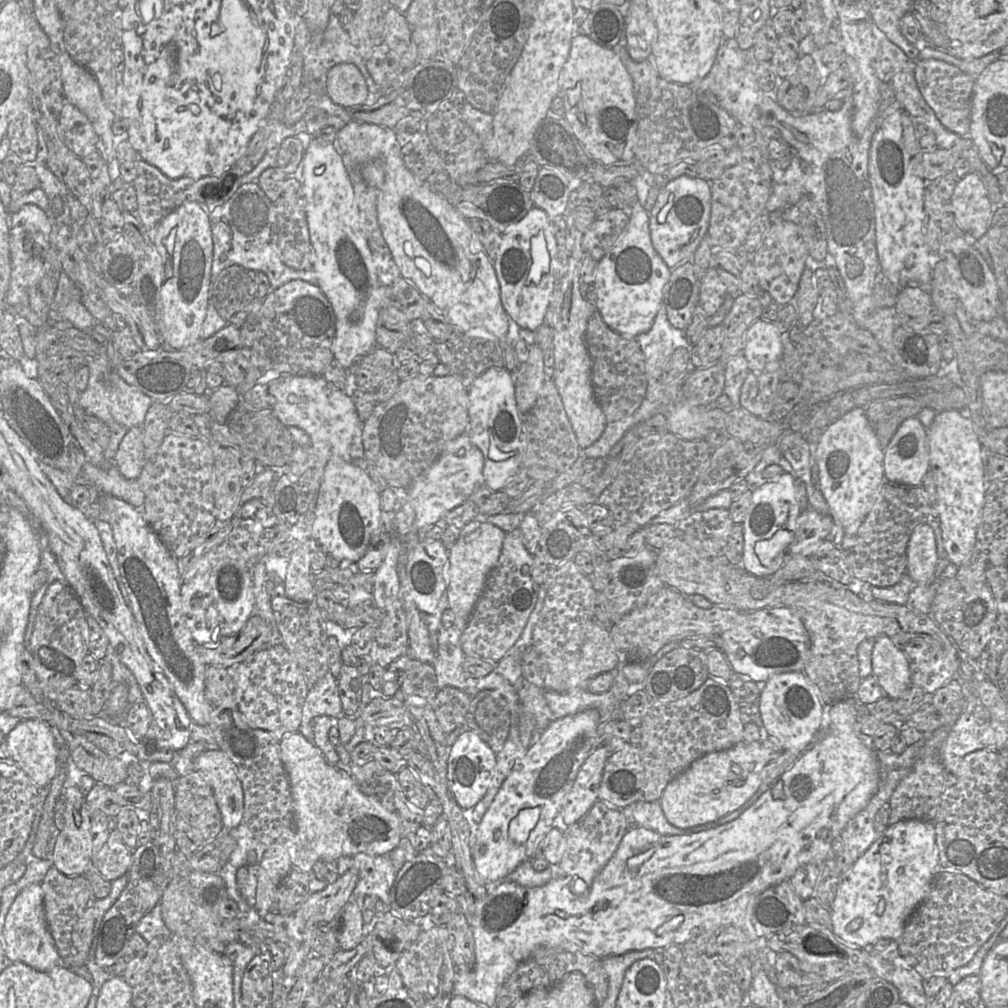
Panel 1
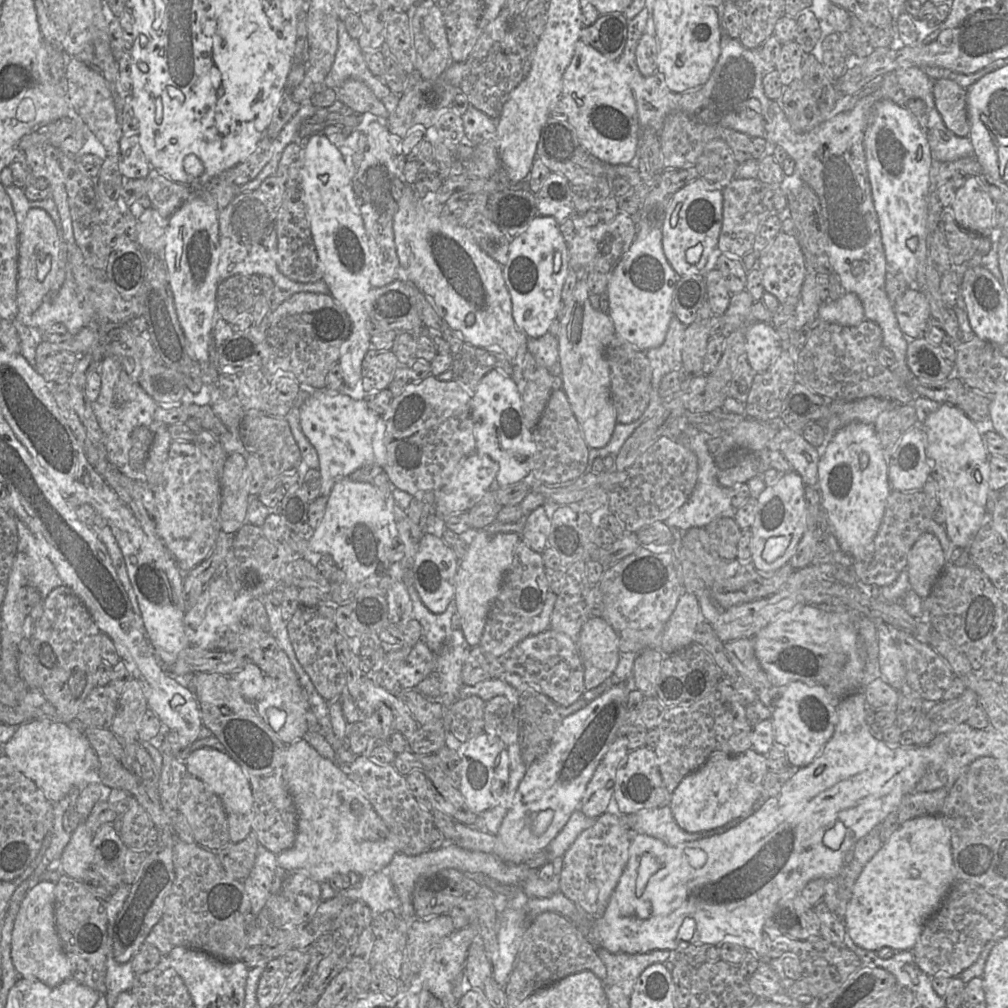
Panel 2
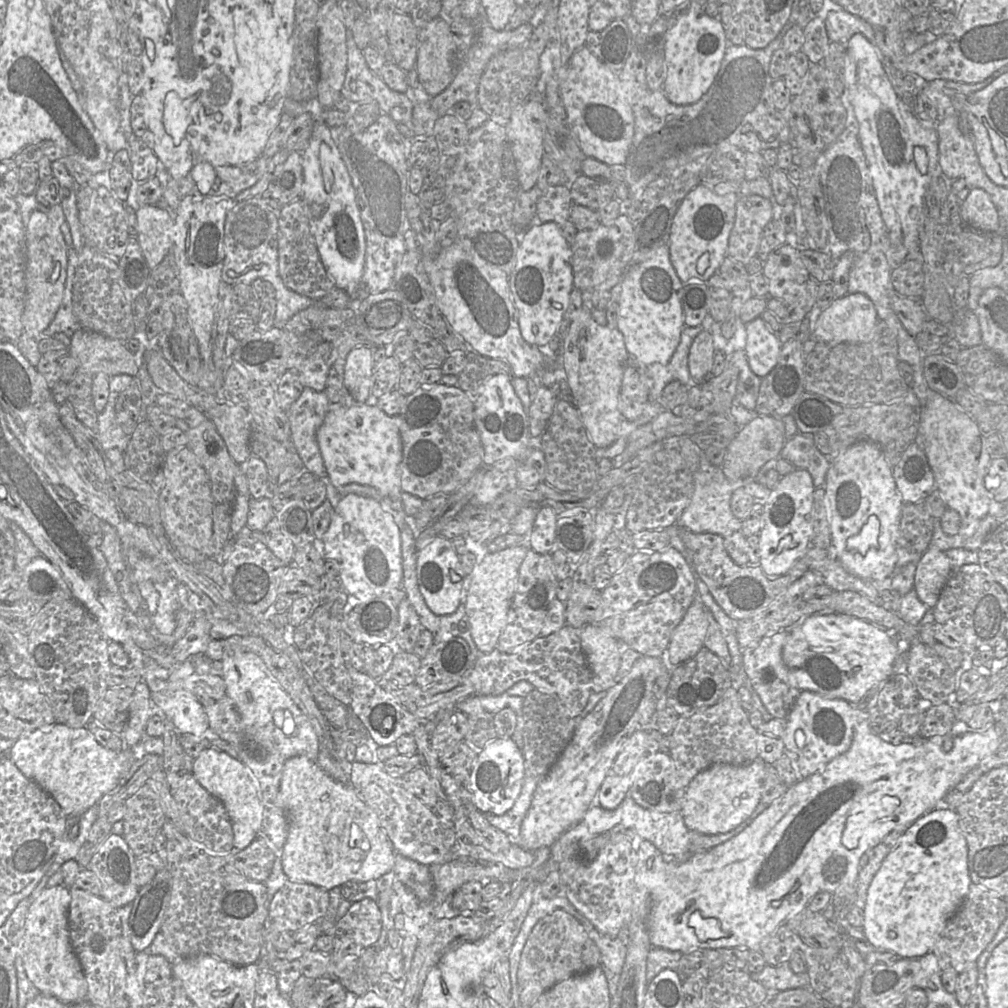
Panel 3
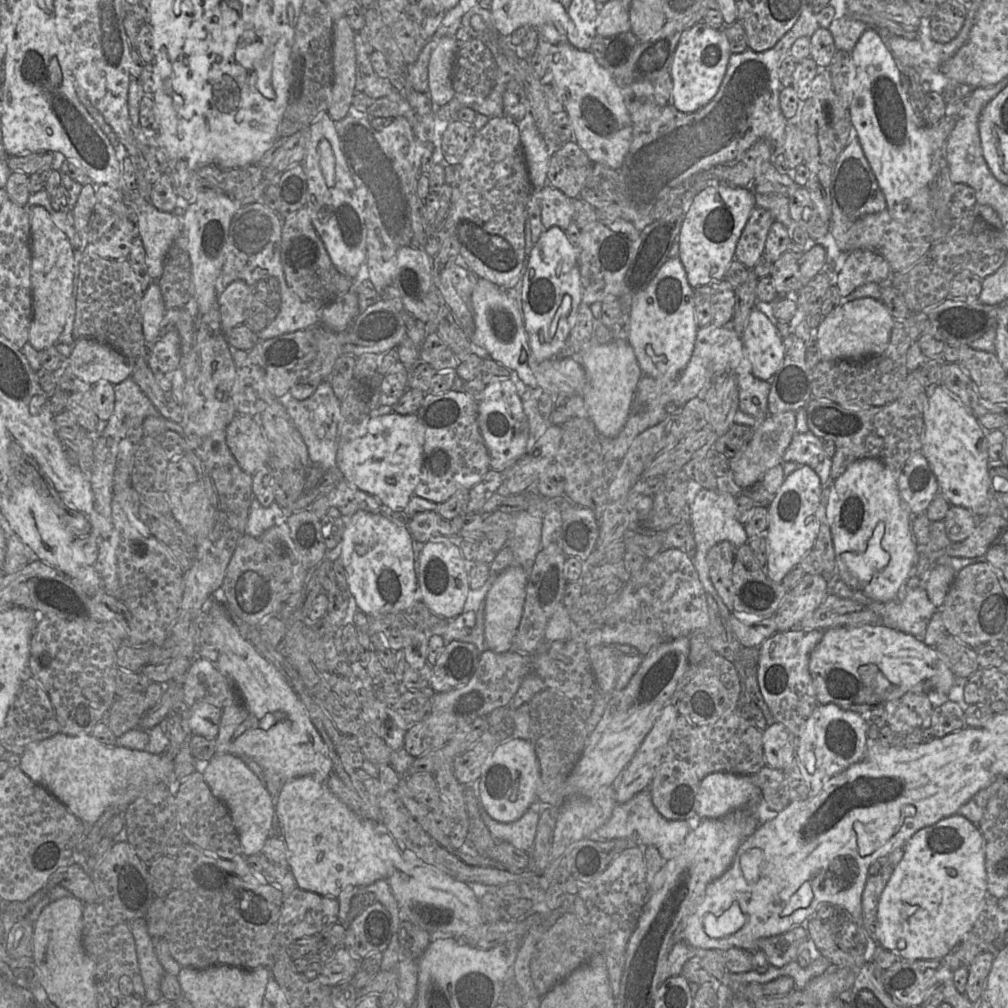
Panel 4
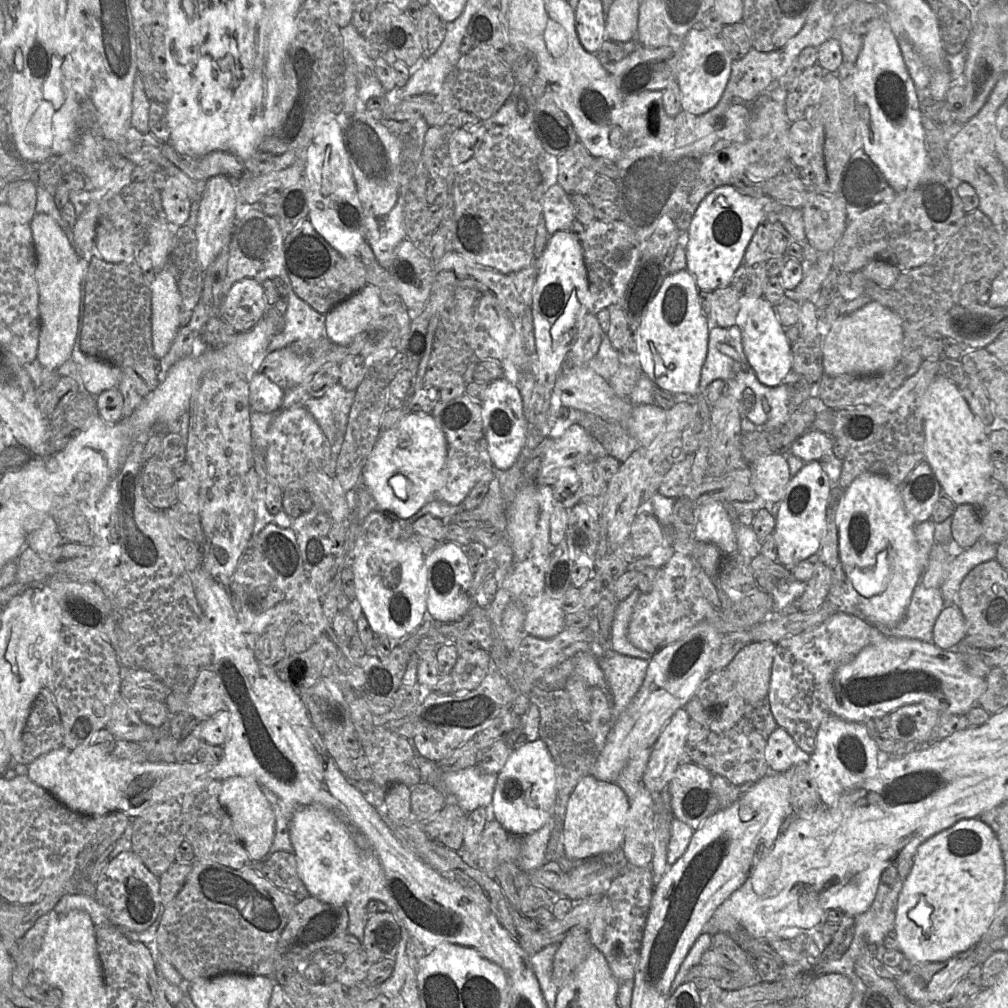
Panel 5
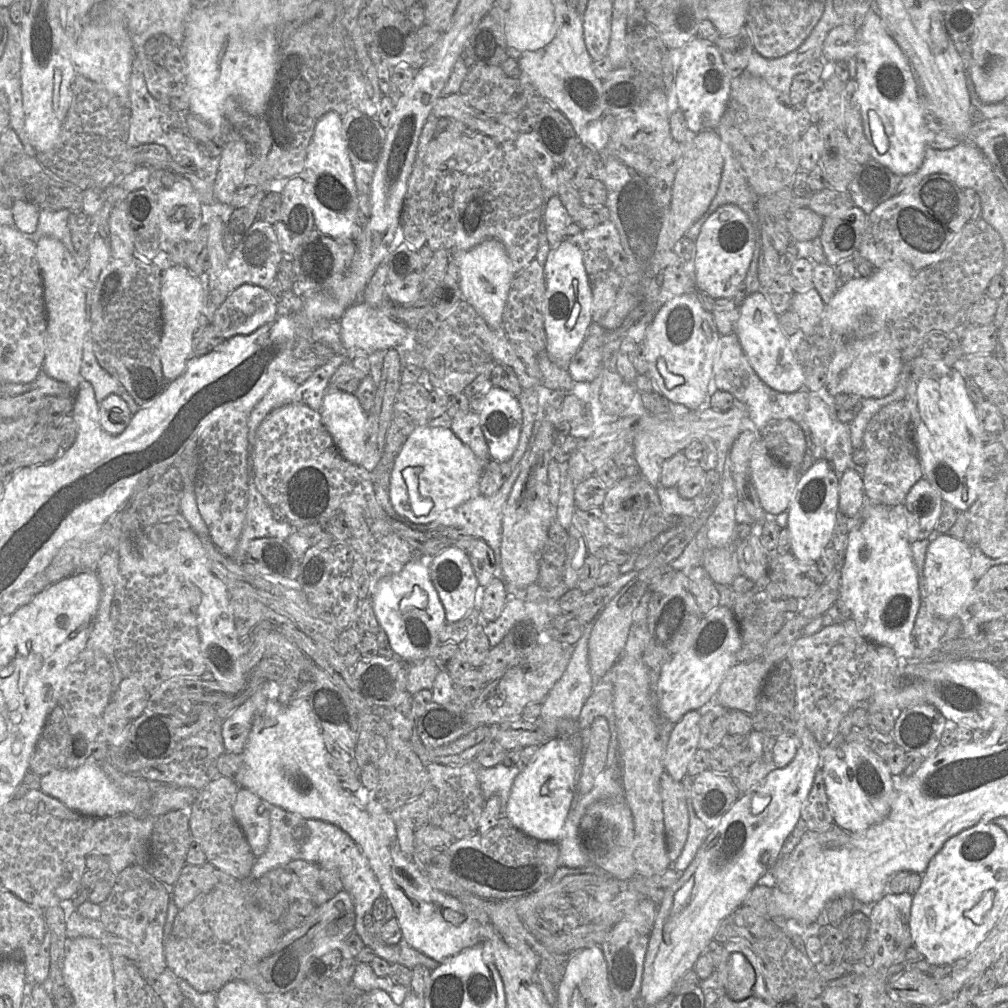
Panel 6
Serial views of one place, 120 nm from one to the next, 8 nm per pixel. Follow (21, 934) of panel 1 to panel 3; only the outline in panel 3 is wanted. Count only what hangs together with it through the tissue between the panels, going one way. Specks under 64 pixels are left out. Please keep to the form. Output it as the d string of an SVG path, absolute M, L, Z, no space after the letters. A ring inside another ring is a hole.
M65 885L45 887L29 907L24 934L16 947L17 955L21 958L31 983L41 993L73 1004L87 1000L88 985L70 940L68 926L70 902L71 894Z

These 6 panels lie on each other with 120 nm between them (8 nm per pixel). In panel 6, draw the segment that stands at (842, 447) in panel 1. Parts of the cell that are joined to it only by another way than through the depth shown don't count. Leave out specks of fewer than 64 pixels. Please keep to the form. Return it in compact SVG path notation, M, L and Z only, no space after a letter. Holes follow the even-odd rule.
M869 504L858 527L848 533L845 561L841 572L840 596L835 605L840 619L852 618L860 633L873 643L889 646L900 660L914 656L912 632L919 612L921 597L919 574L915 566L907 523L901 505Z

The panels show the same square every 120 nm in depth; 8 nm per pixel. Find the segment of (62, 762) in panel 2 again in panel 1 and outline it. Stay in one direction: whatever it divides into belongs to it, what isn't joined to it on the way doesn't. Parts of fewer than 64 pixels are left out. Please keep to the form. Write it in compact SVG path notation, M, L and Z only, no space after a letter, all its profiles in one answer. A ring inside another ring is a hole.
M39 719L18 723L6 736L9 754L38 788L48 787L58 770L54 727Z

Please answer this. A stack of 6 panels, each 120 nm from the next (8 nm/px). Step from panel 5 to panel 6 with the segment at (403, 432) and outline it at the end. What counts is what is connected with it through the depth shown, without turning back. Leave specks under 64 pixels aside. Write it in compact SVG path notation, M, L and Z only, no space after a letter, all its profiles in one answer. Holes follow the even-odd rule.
M417 426L411 434L408 436L404 444L402 445L400 451L396 455L392 467L391 467L391 479L390 479L390 501L396 511L396 513L408 521L417 524L430 524L436 521L439 517L447 514L448 512L460 507L470 499L480 495L479 484L480 479L483 474L485 465L480 462L473 452L463 444L459 438L457 438L454 433L450 430L449 426Z

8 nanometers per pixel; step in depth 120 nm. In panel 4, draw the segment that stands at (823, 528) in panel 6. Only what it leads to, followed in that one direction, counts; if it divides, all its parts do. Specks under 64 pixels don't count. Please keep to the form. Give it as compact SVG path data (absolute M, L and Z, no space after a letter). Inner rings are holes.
M802 465L785 477L785 480L768 506L768 558L764 566L767 576L774 582L783 582L786 574L800 564L813 548L819 533L817 516L821 500L821 482L817 473L809 466Z

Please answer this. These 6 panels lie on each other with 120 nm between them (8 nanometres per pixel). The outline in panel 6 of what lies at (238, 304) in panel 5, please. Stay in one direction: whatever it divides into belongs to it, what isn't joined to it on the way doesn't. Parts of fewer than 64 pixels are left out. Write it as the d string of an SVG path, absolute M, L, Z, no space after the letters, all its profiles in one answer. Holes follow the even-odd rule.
M243 284L235 289L216 311L212 325L217 333L229 340L234 336L249 335L273 321L277 316L278 304L273 296L262 287Z

